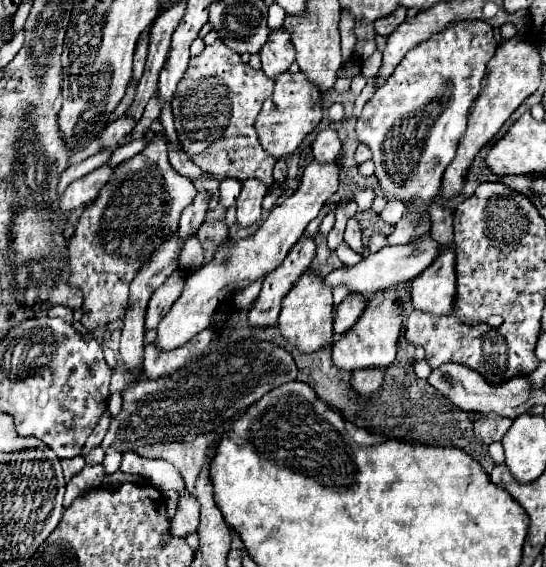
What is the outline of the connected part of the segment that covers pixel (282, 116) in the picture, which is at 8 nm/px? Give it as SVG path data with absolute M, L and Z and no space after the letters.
M283 73L275 83L275 91L265 99L255 119L255 131L261 147L271 157L281 159L295 153L301 147L303 139L319 125L321 117L323 117L321 93L305 79L303 73L295 73L295 75Z

